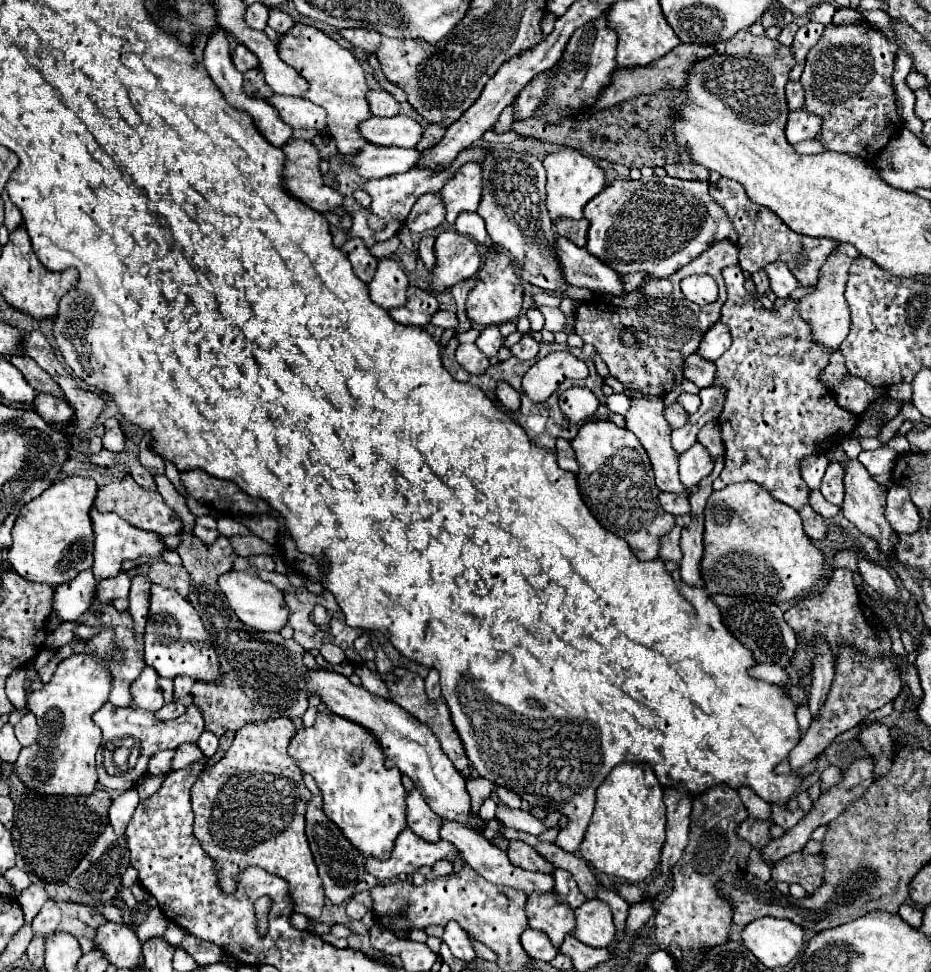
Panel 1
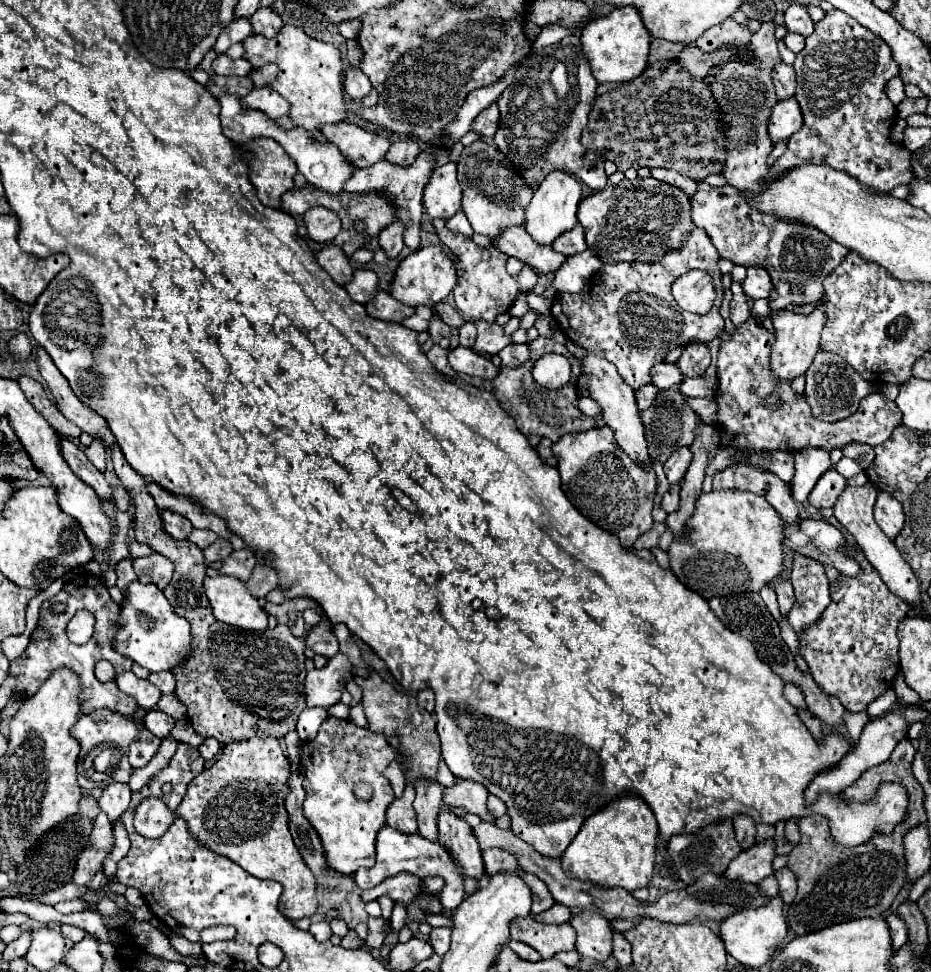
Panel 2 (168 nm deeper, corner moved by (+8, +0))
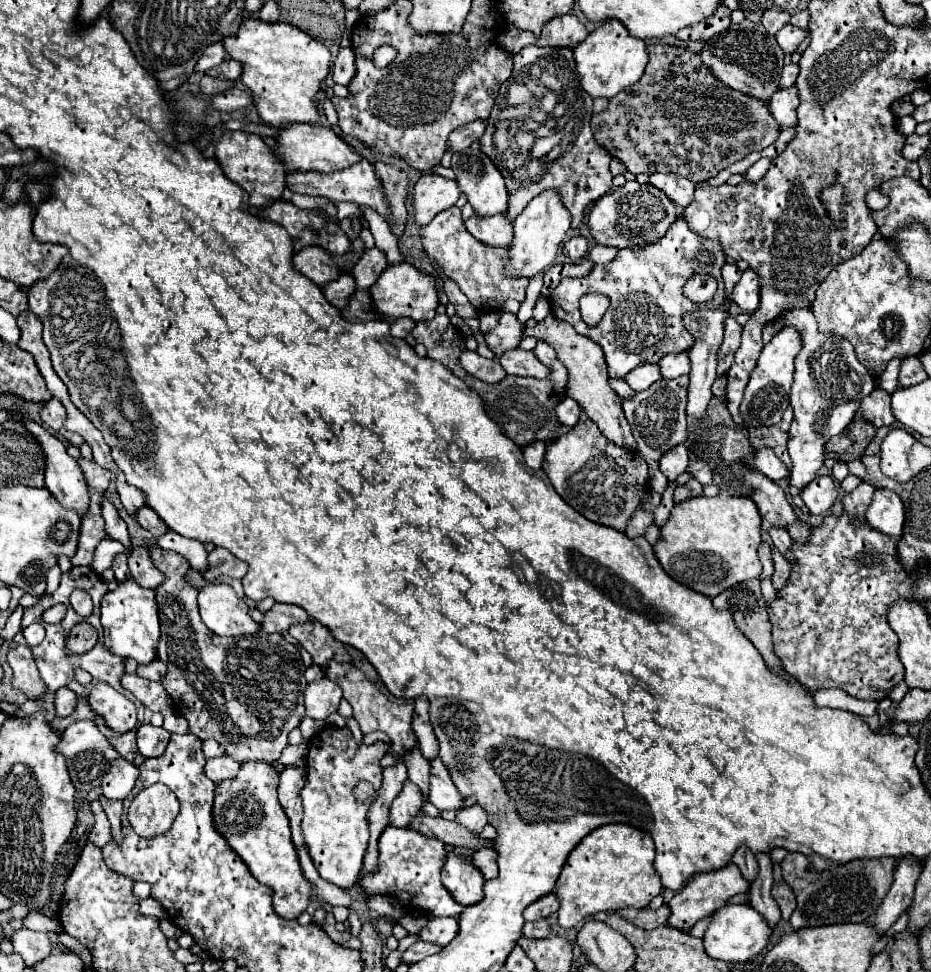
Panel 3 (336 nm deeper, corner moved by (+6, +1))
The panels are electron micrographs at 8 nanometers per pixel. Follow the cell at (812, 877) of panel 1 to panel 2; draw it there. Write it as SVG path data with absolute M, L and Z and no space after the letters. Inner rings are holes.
M786 866L786 868L780 868L780 870L784 870L784 874L776 874L776 880L778 880L778 884L780 884L780 894L782 894L784 902L790 904L790 902L796 898L798 880L796 880L796 876L788 870L788 866Z

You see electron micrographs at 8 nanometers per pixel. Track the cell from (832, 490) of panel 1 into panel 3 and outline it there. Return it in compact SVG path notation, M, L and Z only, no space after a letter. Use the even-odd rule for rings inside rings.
M816 477L800 493L804 505L812 515L824 515L838 497L838 487L830 477Z

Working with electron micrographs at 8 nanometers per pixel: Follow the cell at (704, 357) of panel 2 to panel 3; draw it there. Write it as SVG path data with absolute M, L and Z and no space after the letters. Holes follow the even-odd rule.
M686 351L684 353L666 353L658 361L658 367L660 367L662 379L676 379L680 375L690 373L690 357Z

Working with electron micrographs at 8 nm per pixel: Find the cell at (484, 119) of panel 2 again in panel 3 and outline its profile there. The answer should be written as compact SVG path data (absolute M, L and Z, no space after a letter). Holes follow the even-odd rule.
M484 121L468 123L466 127L460 127L458 131L452 131L452 133L450 133L446 147L448 147L452 153L464 151L464 149L468 149L472 143L478 141L478 135L482 135L482 131L486 131L486 123L484 123Z

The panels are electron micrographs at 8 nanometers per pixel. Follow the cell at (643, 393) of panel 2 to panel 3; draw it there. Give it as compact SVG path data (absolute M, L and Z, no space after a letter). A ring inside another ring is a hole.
M608 379L608 385L610 385L610 389L612 389L618 397L622 397L622 399L630 399L630 395L636 393L634 389L630 389L630 385L628 385L624 379Z

